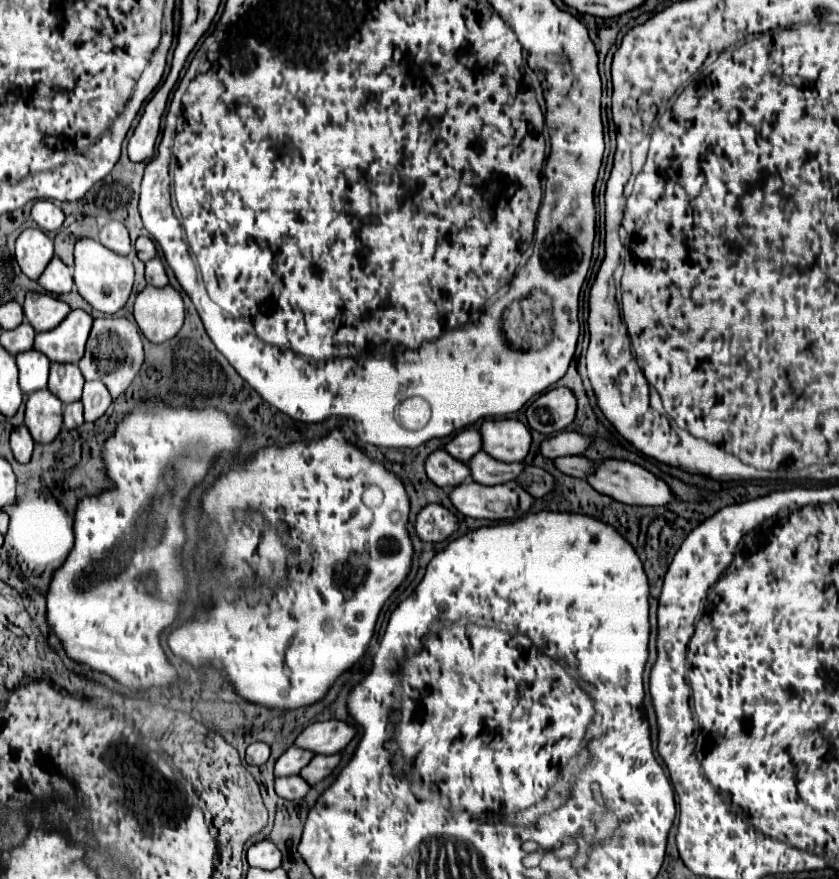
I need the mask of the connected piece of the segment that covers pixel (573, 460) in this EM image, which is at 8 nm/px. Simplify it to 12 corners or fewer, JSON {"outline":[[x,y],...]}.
{"outline":[[560,456],[554,466],[568,476],[584,478],[592,462],[582,456]]}

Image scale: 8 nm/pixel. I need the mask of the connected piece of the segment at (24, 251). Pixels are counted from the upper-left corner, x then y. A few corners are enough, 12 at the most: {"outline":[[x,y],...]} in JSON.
{"outline":[[42,230],[18,236],[16,260],[28,278],[38,280],[54,244]]}

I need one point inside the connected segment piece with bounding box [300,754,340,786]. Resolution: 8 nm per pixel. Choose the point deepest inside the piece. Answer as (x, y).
(320, 766)

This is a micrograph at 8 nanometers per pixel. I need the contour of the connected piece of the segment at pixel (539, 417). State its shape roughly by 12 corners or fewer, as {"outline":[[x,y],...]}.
{"outline":[[552,388],[526,408],[528,426],[556,434],[576,414],[568,388]]}

